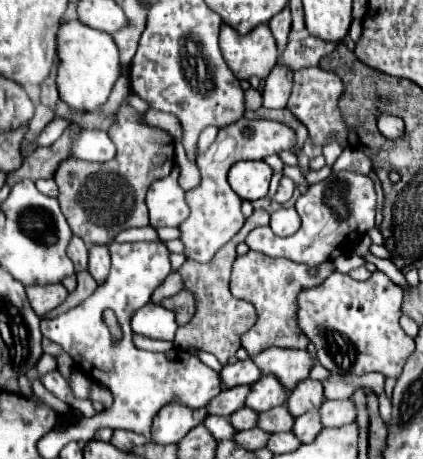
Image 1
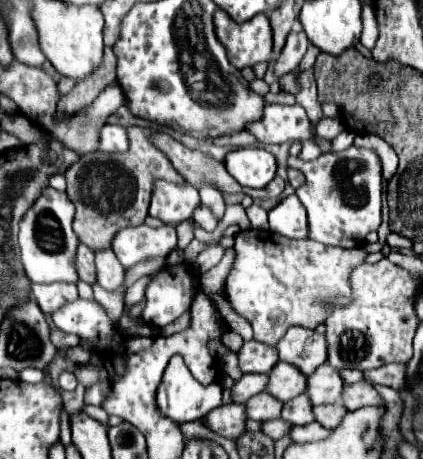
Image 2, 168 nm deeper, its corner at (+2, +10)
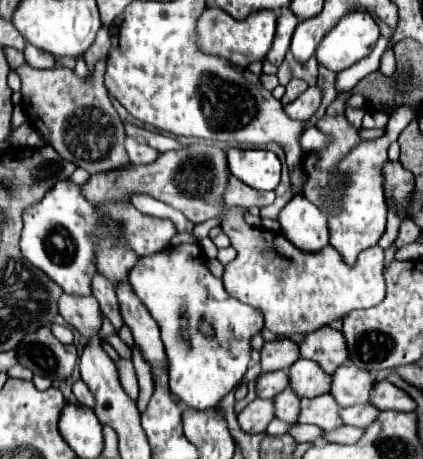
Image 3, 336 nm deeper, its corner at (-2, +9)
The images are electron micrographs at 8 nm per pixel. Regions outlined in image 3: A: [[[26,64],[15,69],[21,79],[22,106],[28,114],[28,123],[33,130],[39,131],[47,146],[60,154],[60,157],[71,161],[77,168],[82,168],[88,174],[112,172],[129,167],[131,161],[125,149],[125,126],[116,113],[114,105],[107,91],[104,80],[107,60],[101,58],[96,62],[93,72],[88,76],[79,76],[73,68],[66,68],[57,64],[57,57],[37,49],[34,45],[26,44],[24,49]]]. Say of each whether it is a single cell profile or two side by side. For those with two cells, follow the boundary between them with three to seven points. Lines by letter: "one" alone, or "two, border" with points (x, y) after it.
A: two, border (26, 64), (42, 69), (57, 65)

